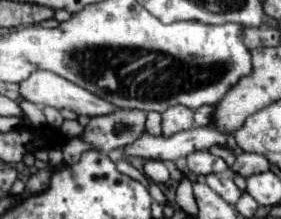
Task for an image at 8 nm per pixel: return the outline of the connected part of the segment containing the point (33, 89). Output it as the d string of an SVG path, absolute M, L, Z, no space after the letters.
M40 69L20 83L20 95L36 105L70 109L78 115L88 115L88 117L112 113L114 109L114 105L108 105L108 101L88 93L86 89L72 85L70 81L62 79L56 73Z

